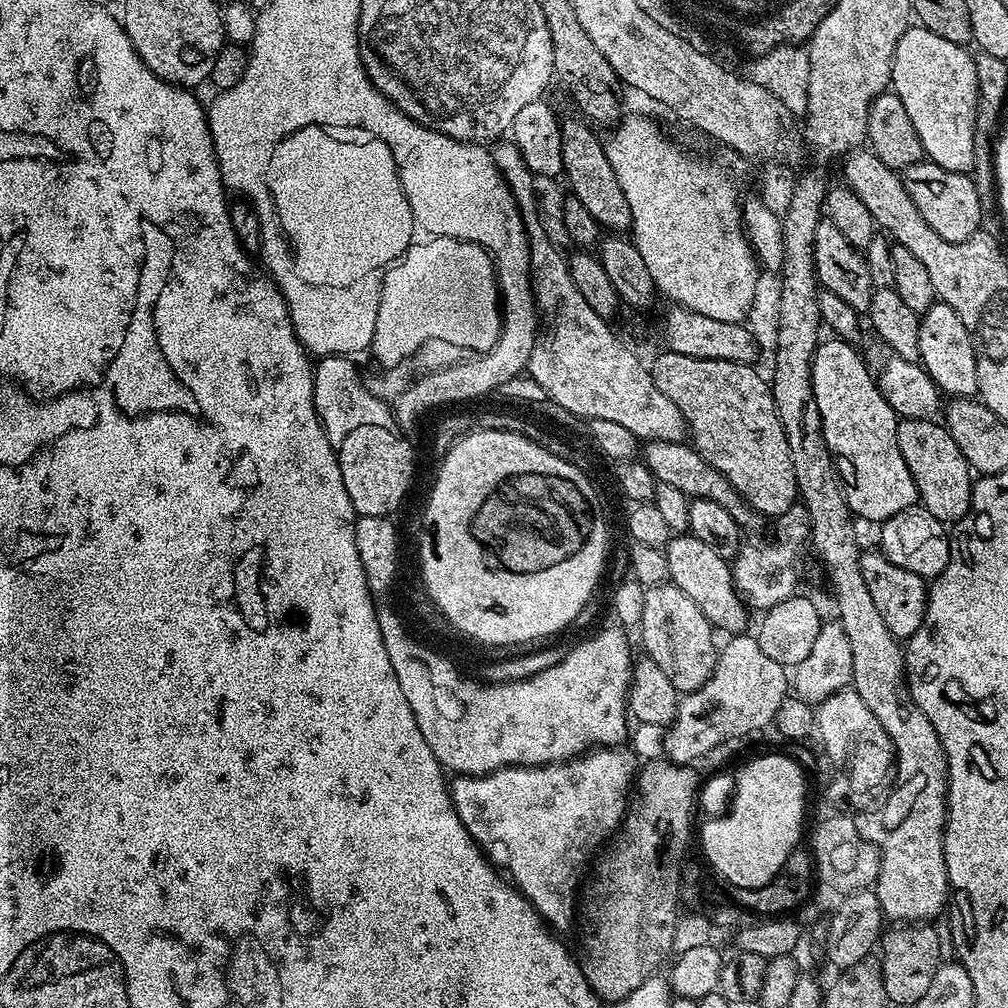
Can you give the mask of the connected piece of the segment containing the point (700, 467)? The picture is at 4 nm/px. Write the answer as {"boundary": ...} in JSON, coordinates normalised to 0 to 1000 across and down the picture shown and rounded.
{"boundary":[[[644,437],[637,444],[637,457],[644,464],[654,479],[669,482],[677,486],[685,494],[691,496],[707,496],[728,514],[728,518],[739,529],[754,528],[760,520],[759,513],[750,508],[742,499],[724,482],[724,478],[708,462],[704,462],[696,455],[686,439],[671,437]]]}

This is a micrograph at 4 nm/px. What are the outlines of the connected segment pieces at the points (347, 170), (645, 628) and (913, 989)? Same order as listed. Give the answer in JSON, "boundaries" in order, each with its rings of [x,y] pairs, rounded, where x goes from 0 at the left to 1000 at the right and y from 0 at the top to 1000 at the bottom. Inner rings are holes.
{"boundaries":[[[[313,124],[301,126],[300,129],[293,130],[292,133],[282,137],[273,146],[272,152],[270,152],[268,157],[268,163],[263,168],[265,173],[263,186],[271,201],[272,214],[279,218],[278,226],[282,229],[282,234],[286,237],[287,244],[290,245],[288,265],[294,269],[296,276],[300,276],[300,280],[308,280],[312,284],[331,287],[347,284],[359,276],[368,275],[370,272],[376,271],[378,268],[392,262],[401,253],[402,248],[411,241],[411,234],[409,234],[409,230],[411,231],[411,219],[407,208],[407,200],[403,200],[403,192],[397,184],[397,174],[393,171],[391,153],[387,153],[387,145],[383,145],[383,141],[372,137],[361,137],[361,140],[355,142],[336,142],[329,135],[332,134],[329,134],[317,124]]],[[[666,577],[650,579],[639,584],[641,597],[637,600],[637,617],[633,621],[639,638],[638,650],[653,657],[657,669],[669,677],[672,687],[682,688],[692,685],[708,669],[712,638],[706,630],[706,618],[678,585]]],[[[901,915],[896,919],[885,919],[885,922],[882,920],[876,926],[875,940],[877,937],[877,945],[872,945],[871,951],[882,997],[898,996],[898,998],[904,998],[918,988],[919,982],[923,981],[923,974],[926,973],[927,966],[935,955],[935,949],[933,949],[933,929],[925,920],[926,918],[921,915]]]]}

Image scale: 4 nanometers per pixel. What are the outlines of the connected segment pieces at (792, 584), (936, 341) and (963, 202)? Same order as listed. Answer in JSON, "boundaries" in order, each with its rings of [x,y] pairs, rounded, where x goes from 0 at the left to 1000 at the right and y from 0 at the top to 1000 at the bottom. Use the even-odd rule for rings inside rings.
{"boundaries":[[[[791,498],[780,506],[780,510],[769,513],[770,533],[766,540],[735,539],[733,548],[725,557],[726,578],[730,580],[735,595],[743,604],[761,605],[780,597],[780,593],[791,590],[790,578],[794,575],[794,543],[804,536],[804,510],[797,499]]],[[[927,301],[923,308],[913,313],[913,326],[911,327],[912,360],[923,371],[938,394],[949,393],[967,394],[970,390],[970,359],[968,358],[968,345],[964,341],[964,333],[954,323],[954,315],[942,308],[942,304]]],[[[914,161],[896,168],[895,178],[899,192],[903,192],[907,204],[911,204],[911,212],[915,212],[920,222],[930,232],[935,232],[938,240],[958,240],[958,236],[973,229],[972,217],[977,217],[978,212],[972,203],[970,188],[966,188],[963,174],[943,171],[924,161]]]]}

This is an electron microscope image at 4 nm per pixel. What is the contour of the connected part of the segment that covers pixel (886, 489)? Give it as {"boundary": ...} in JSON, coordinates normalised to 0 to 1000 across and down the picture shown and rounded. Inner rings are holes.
{"boundary":[[[837,335],[818,336],[810,344],[806,356],[806,382],[808,395],[812,399],[812,411],[815,411],[815,427],[819,435],[819,442],[825,455],[829,457],[829,467],[833,470],[833,478],[837,482],[837,493],[846,513],[857,516],[876,518],[887,514],[895,506],[906,503],[910,499],[907,474],[899,462],[899,454],[895,454],[895,446],[891,446],[891,431],[889,423],[891,414],[888,407],[879,399],[869,381],[869,374],[862,358],[844,345]]]}

